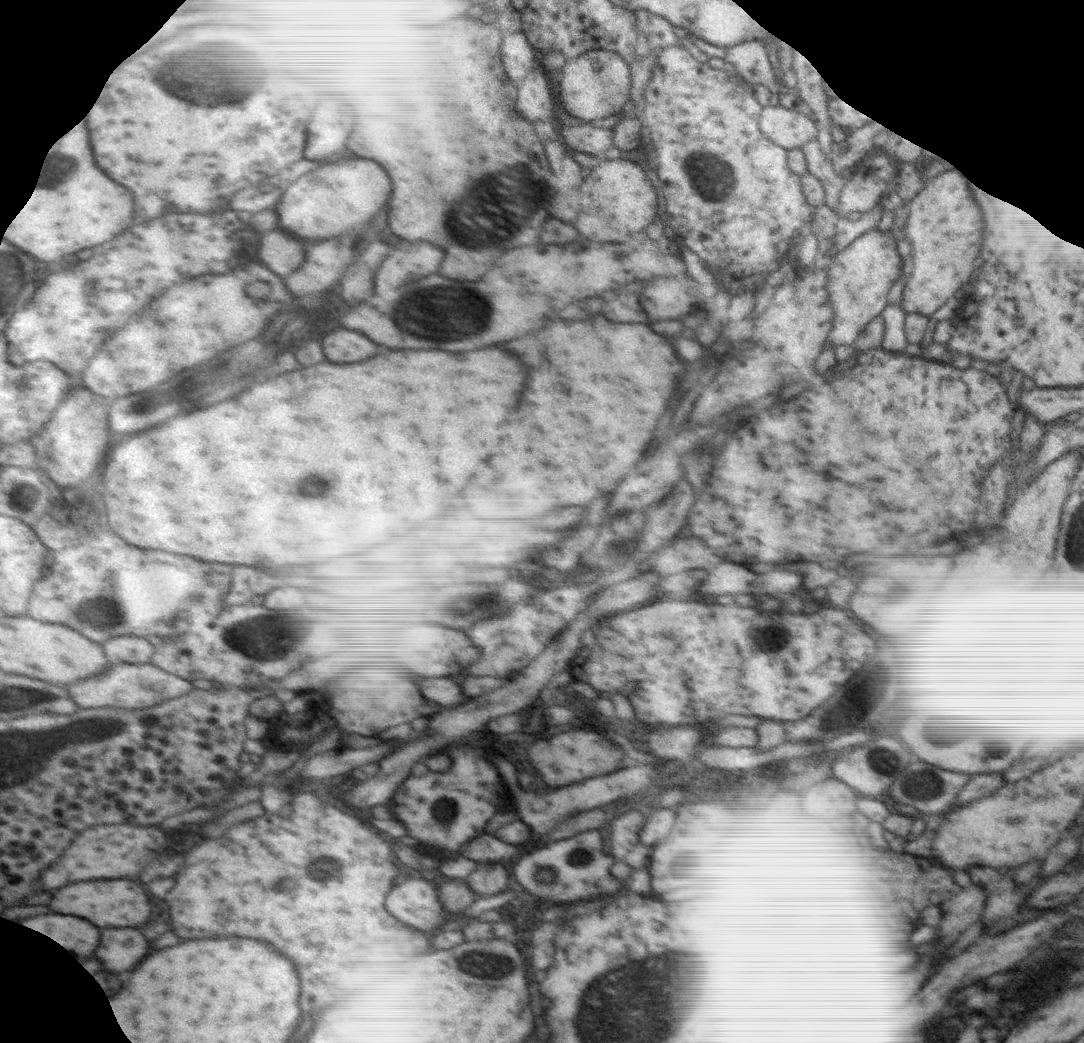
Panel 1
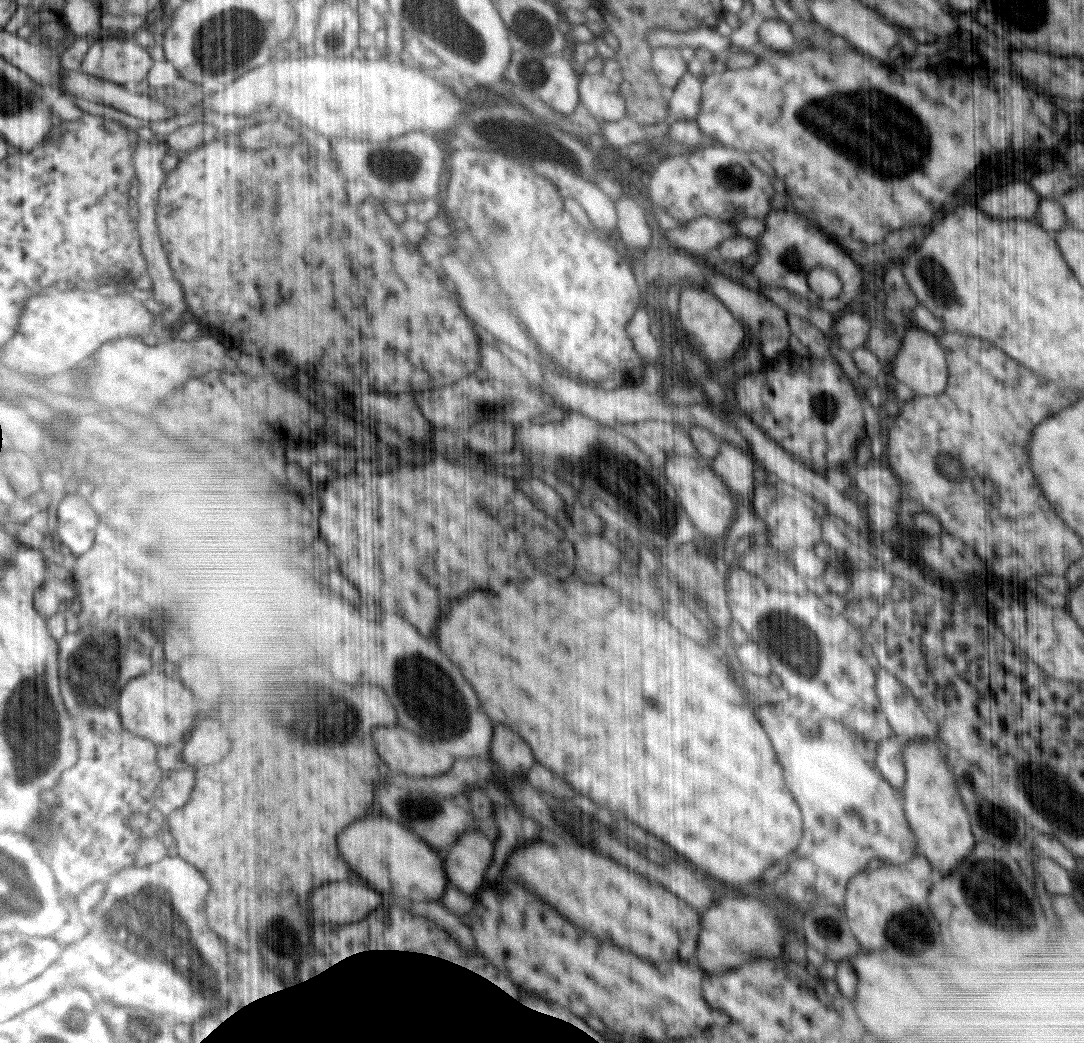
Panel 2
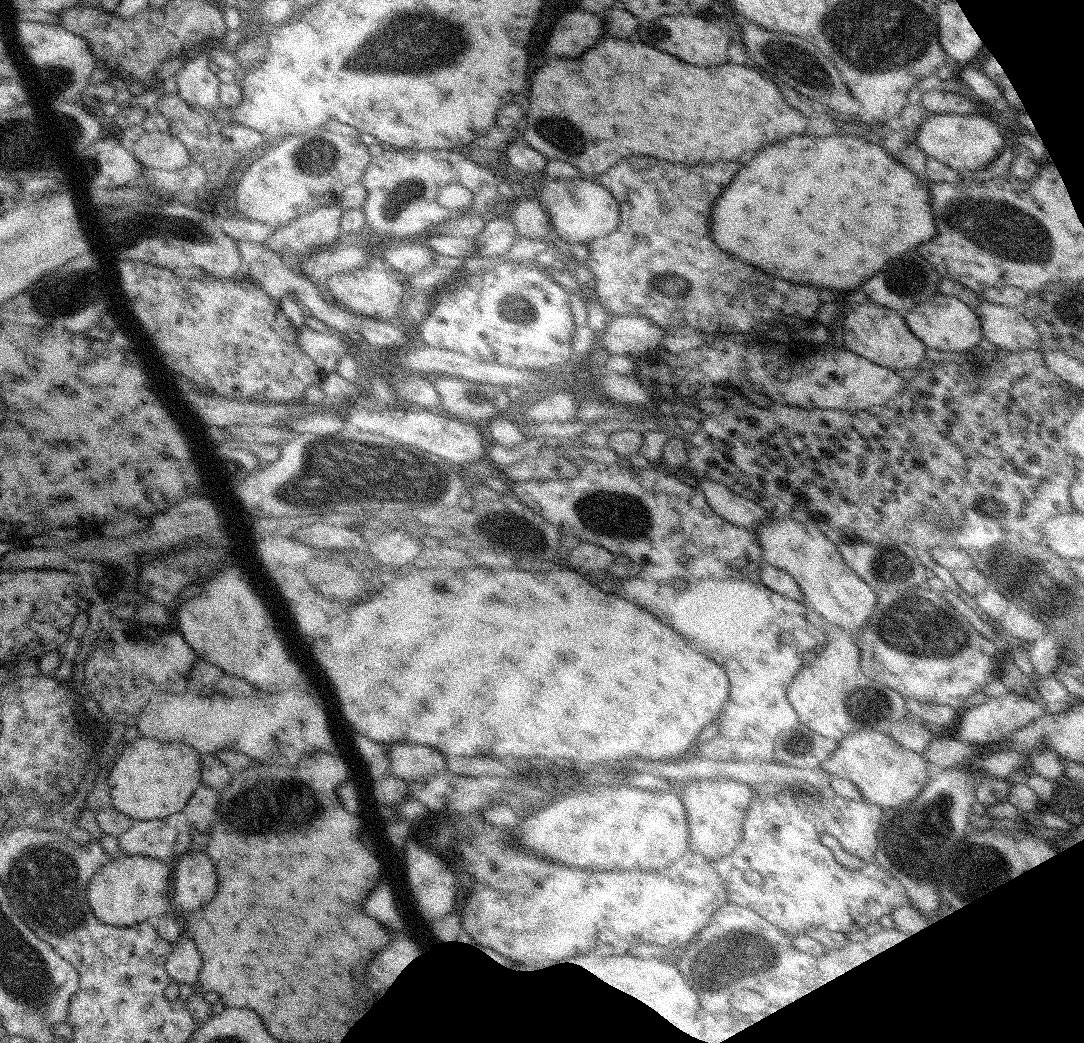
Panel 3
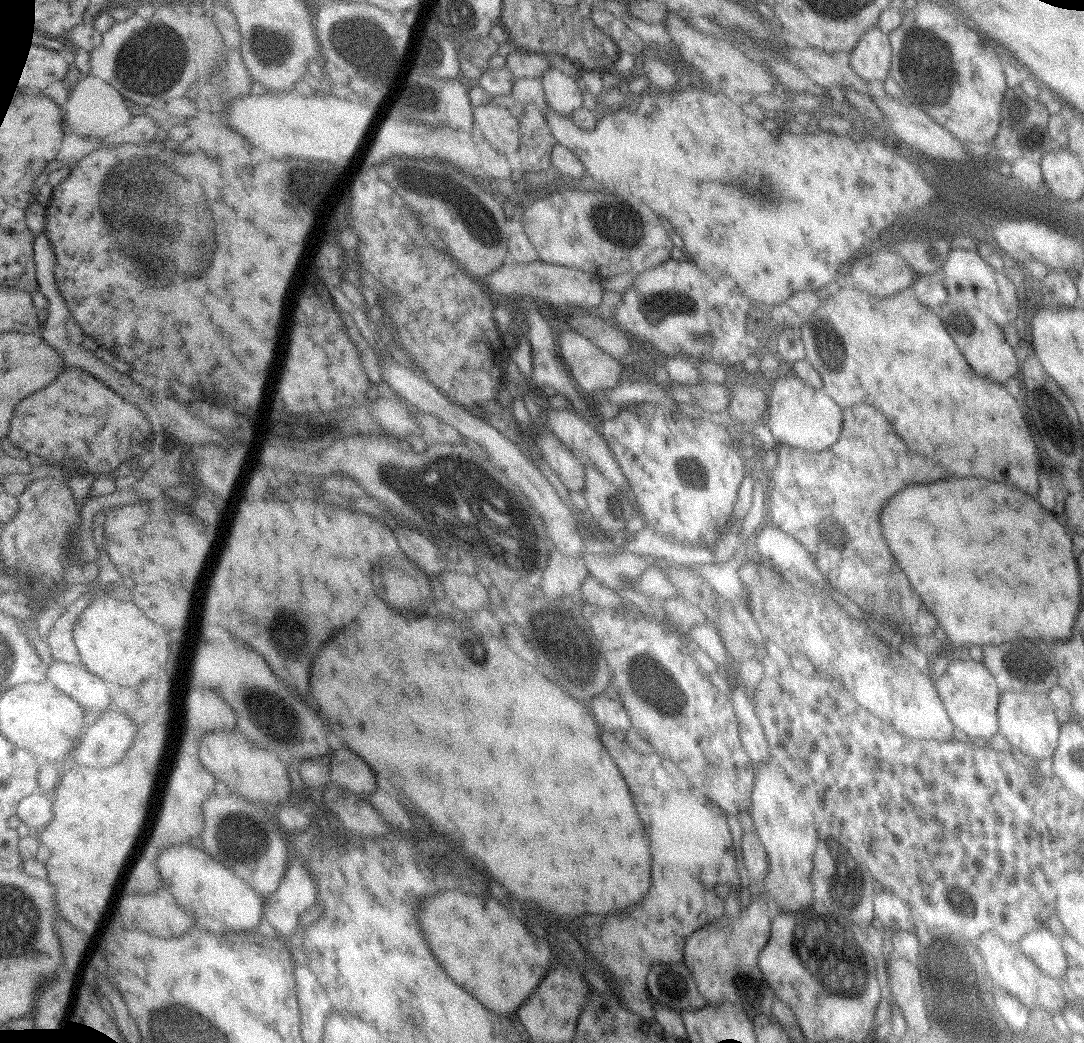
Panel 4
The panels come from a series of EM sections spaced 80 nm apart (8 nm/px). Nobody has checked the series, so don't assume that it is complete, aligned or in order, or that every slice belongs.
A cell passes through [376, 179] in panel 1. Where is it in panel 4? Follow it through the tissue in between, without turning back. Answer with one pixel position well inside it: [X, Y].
[206, 888]

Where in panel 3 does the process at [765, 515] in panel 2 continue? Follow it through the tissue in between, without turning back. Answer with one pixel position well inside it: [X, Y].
[558, 406]

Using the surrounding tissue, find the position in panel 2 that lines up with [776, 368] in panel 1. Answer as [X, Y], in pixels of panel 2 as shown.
[280, 395]

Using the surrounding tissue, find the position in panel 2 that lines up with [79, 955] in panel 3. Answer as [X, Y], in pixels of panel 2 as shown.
[84, 738]

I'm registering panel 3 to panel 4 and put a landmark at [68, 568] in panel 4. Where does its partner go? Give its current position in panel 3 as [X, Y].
[75, 747]

